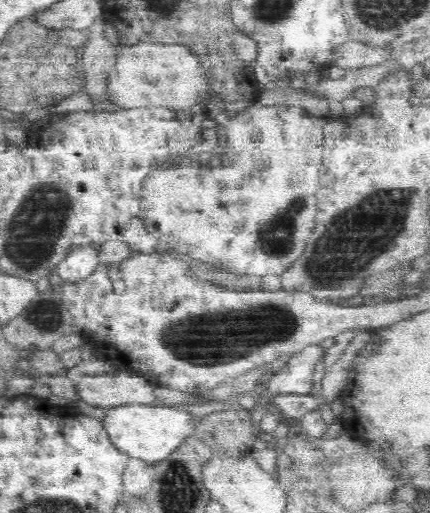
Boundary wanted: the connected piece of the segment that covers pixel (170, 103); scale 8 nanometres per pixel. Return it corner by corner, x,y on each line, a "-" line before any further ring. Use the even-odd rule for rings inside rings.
164,44
125,45
116,56
114,70
107,73
107,101
117,109
163,107
186,109
198,104
207,104
207,95
212,91
206,84
205,74
200,71
198,59
186,52
186,47

